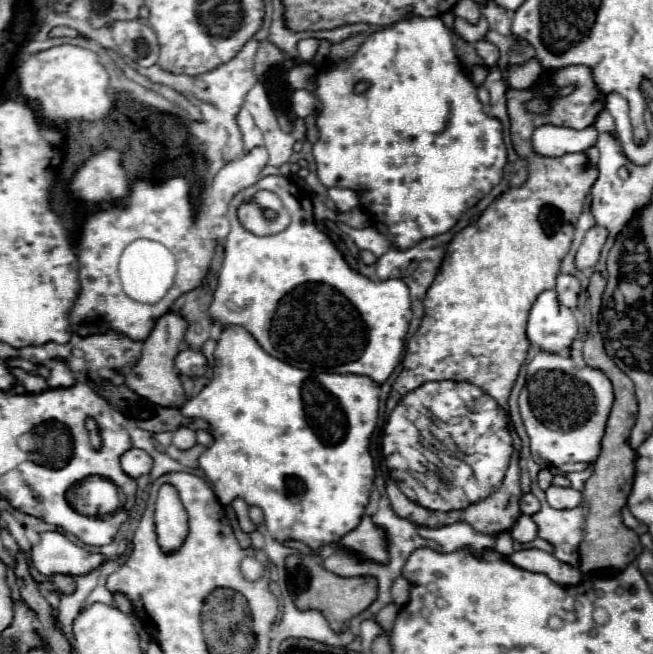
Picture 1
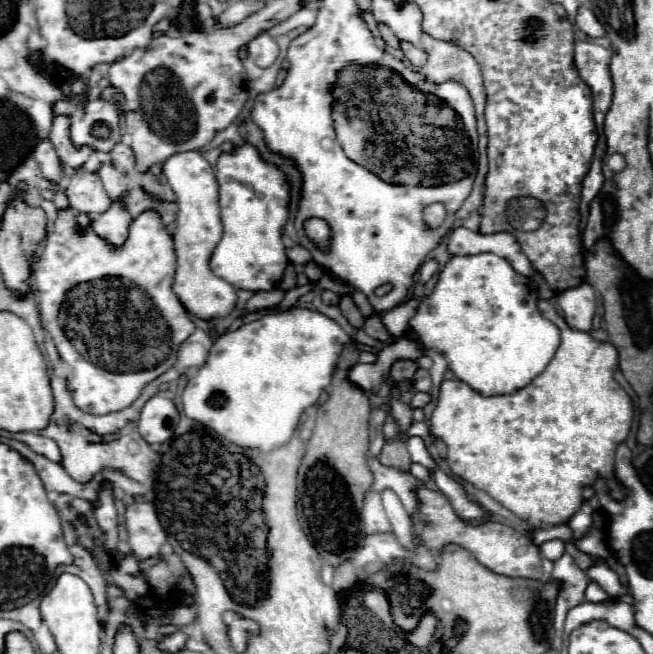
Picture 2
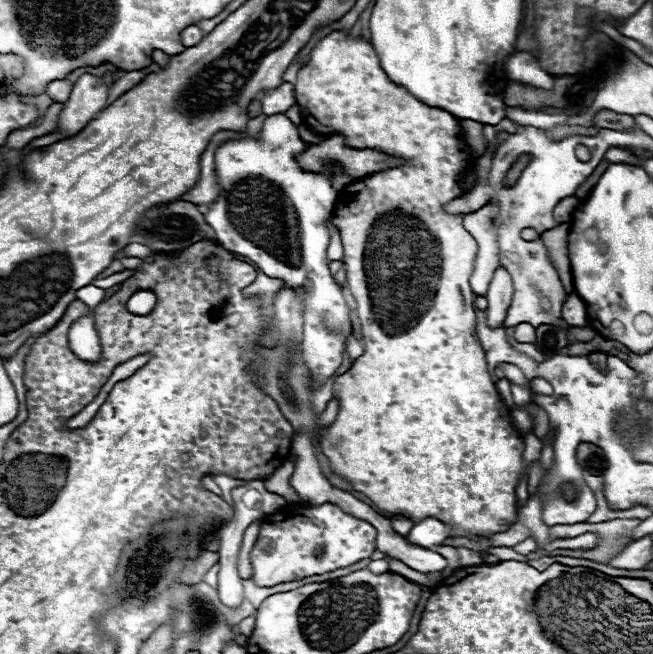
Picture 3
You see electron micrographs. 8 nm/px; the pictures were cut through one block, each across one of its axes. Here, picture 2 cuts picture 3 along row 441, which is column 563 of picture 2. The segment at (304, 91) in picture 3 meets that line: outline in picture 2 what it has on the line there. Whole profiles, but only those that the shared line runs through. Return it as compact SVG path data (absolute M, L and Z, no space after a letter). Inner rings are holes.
M540 300L538 308L542 316L560 328L562 336L546 370L528 386L502 396L484 396L462 380L444 380L436 410L430 418L430 432L446 442L446 460L456 476L488 492L530 526L544 528L566 524L566 520L582 504L582 490L592 486L596 478L606 476L608 492L616 500L624 498L624 488L614 480L614 456L618 444L622 444L630 432L634 414L630 396L614 380L614 372L618 368L616 348L610 342L594 338L590 332L572 330L548 300Z

